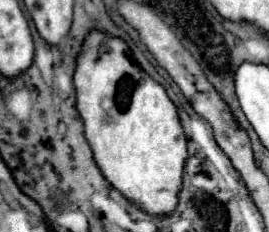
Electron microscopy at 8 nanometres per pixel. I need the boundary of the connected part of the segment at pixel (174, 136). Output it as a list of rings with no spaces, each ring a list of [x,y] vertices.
[[[99,28],[85,36],[73,78],[77,90],[77,110],[85,122],[85,136],[103,176],[113,188],[117,188],[125,198],[133,200],[147,214],[171,214],[177,206],[177,194],[181,190],[181,174],[187,158],[187,138],[177,108],[167,96],[165,88],[129,58],[127,44],[121,38],[109,36]]]

